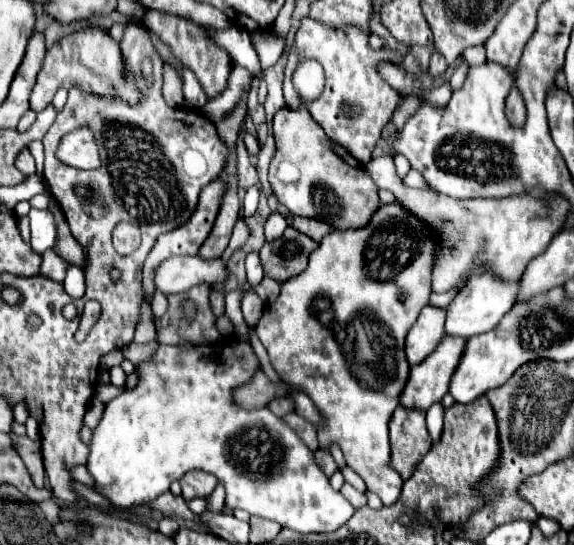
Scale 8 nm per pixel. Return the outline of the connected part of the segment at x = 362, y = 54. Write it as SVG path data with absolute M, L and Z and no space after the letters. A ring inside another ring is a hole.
M305 18L295 36L295 46L289 52L289 62L285 70L285 100L287 106L293 110L301 106L301 96L293 88L291 76L303 58L317 60L325 70L325 90L317 100L309 104L313 120L325 130L325 134L333 142L347 148L351 156L365 164L365 160L371 160L371 150L379 140L383 126L391 120L393 112L399 108L401 102L401 94L379 76L377 68L381 62L391 62L393 66L399 66L403 62L403 54L393 50L373 50L369 46L369 32L363 32L357 26L331 28L317 20ZM345 108L357 112L357 116L347 118Z

